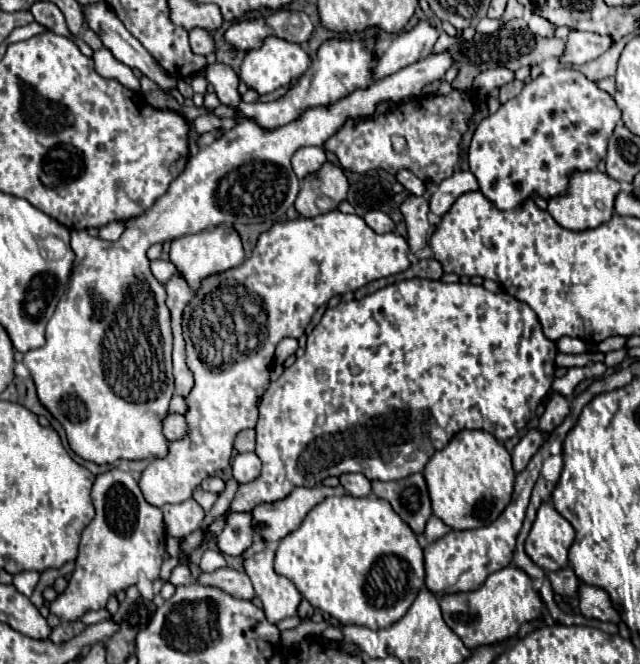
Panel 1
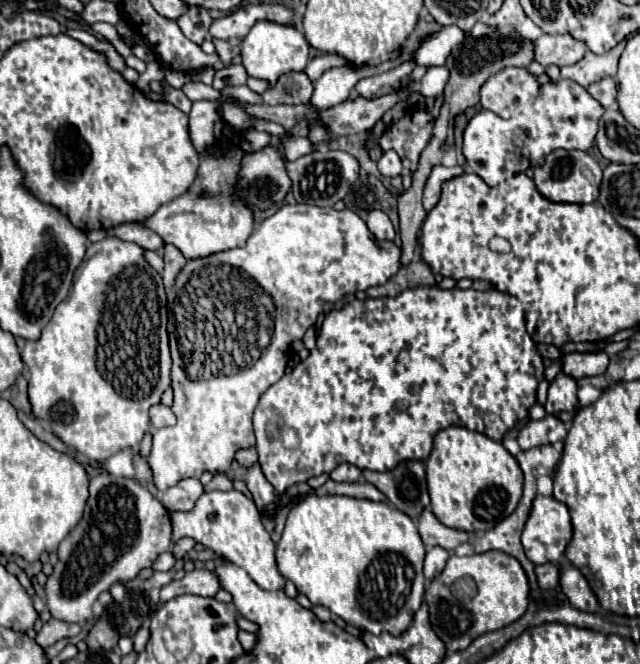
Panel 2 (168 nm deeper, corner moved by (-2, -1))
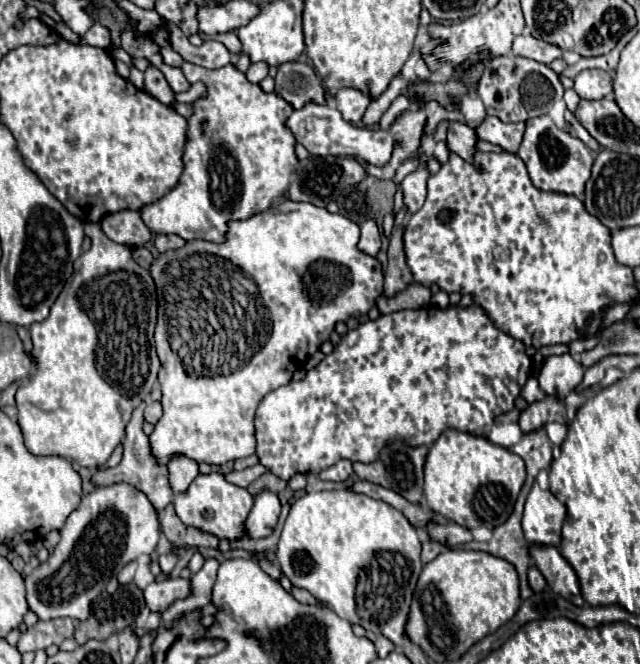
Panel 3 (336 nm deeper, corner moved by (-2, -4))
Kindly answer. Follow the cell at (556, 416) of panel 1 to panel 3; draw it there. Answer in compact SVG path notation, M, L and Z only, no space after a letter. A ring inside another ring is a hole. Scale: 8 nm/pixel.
M571 354L549 356L545 358L545 364L541 368L539 386L547 396L563 400L581 384L583 372L585 368Z

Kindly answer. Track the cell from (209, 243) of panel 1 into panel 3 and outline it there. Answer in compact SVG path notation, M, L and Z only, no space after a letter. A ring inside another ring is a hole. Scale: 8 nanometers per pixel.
M183 62L183 74L189 84L203 80L209 88L209 94L207 98L193 102L195 112L187 120L189 130L183 154L185 170L179 184L155 204L145 206L141 210L141 218L153 234L177 234L187 242L225 242L231 222L249 220L265 212L273 204L273 200L289 188L289 180L299 164L295 156L295 138L285 128L285 120L293 112L293 108L281 96L265 94L257 84L251 84L243 72L233 68L233 64L229 64L227 68L207 70Z

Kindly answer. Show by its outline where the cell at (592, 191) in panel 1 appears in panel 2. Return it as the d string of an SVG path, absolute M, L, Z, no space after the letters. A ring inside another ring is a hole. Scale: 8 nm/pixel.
M555 149L555 153L549 153L545 157L543 165L537 165L533 169L533 181L537 185L537 191L551 201L557 201L557 203L595 203L599 197L601 167L587 151ZM583 167L589 167L589 171L593 175L591 179L583 175Z

